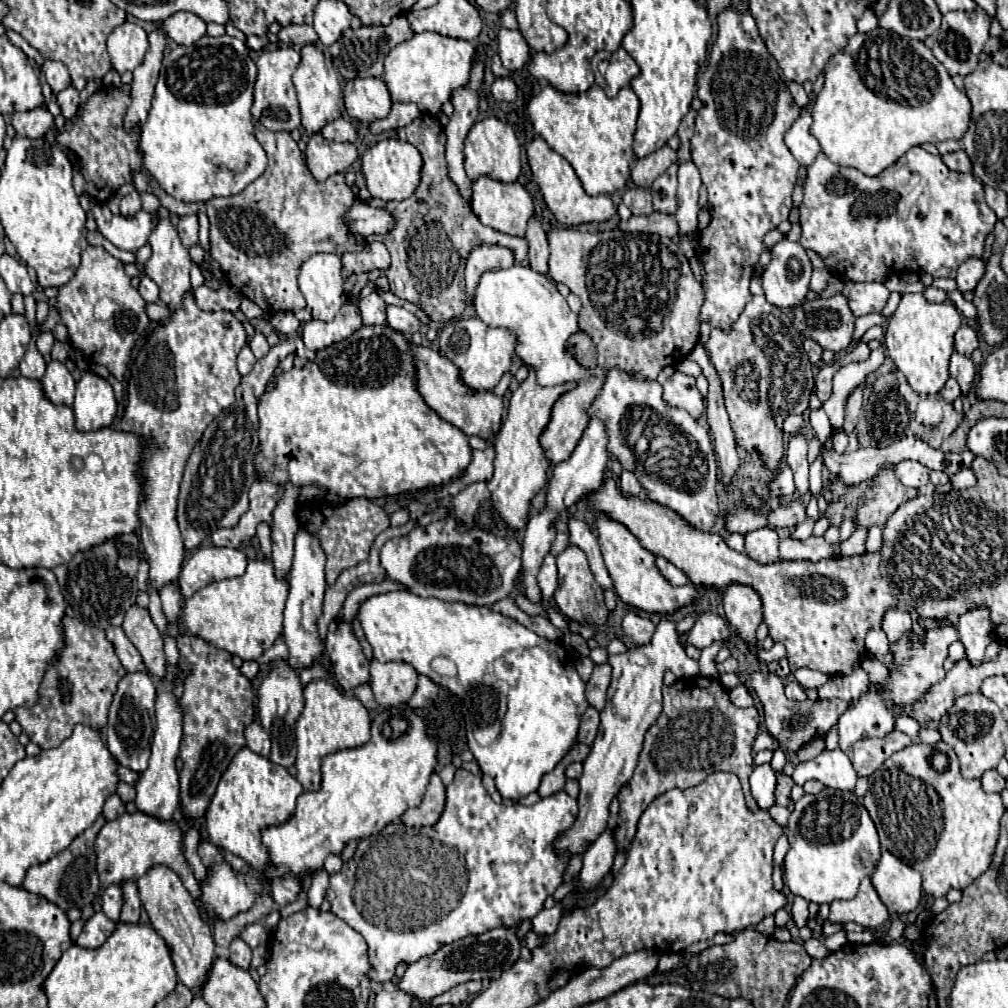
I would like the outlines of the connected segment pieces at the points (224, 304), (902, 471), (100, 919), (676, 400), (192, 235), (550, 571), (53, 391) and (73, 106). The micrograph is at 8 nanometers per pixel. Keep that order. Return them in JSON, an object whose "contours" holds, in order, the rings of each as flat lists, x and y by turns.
{"contours":[[[227,281,219,283,219,289,209,289,207,285,201,285,193,291,195,303,203,311,235,311,239,310,241,296,235,293,233,287]],[[901,461,895,465,895,475,905,487,925,487,929,483,929,469,919,461]],[[95,913,83,927,81,935,77,937,77,945,81,947,101,947,107,941,107,935,115,931,115,921,107,919,103,913]],[[675,371,663,385,663,399,671,407,681,407,689,411,695,419,699,419,699,415,705,411,703,397,695,385,695,377,689,377,681,371]],[[187,215,187,217,181,217,179,225,179,237,181,237,181,243,185,249,193,247,197,243,197,233,199,233,199,223,197,223,197,217,195,215]],[[549,553,539,569,539,575,537,575,537,583,539,583,539,589,541,589,541,595,545,599,551,599,555,589,557,589,557,565,555,565,555,557]],[[51,361,47,365,45,377,41,379,43,393,45,397,55,403,55,405,73,405,73,395,75,395,75,381,67,367,59,361]],[[71,85,71,87,63,89,59,95,56,95,56,102,61,109,61,115,69,120,79,109,79,91]]]}

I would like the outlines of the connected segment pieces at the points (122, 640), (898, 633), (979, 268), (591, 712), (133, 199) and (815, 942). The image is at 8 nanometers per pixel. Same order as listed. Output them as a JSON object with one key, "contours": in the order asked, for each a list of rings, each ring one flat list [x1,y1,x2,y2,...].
{"contours":[[[109,627,109,629,107,629,107,639,113,643,115,653,117,653,121,665,123,665,129,673,133,673,133,671,143,671,143,669,145,669,139,651,135,649,135,645,129,641,129,637,125,635,125,631,123,631,121,627]],[[889,609,883,617,883,631,887,633,889,641,901,639,907,631,911,631,911,617,899,609]],[[967,259,967,261,959,267,959,271,957,271,957,277,955,277,957,289,959,289,961,293,973,291,975,285,979,283,979,279,983,277,983,273,985,273,985,263,983,263,983,259]],[[589,707,581,719,581,727,579,727,579,735,577,741,591,745,595,741,595,735,599,731,599,711,595,711,593,707]],[[133,191,133,193,129,193,127,197,121,199,121,215,131,217,131,215,135,215,139,209,141,209,141,195,139,195,137,191]],[[811,937,809,941,805,941,803,947,805,947,805,951,807,951,811,957,815,957,815,959,821,959,821,957,827,955,827,947,825,947,819,939,815,939,815,937]]]}

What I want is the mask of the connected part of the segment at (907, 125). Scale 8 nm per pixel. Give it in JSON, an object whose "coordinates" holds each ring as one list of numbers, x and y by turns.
{"coordinates":[[877,27,869,33,857,33,843,51,831,57,825,67,825,85,817,95,811,115,813,123,809,131,833,163,839,167,855,167,865,175,879,175,911,147,961,139,971,121,971,101,955,87,947,69,933,57,923,41,907,39]]}

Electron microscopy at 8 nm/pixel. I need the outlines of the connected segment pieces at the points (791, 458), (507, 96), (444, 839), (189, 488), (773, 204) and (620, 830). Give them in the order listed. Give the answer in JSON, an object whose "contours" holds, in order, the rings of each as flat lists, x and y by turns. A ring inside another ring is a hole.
{"contours":[[[793,435,787,445,787,463,795,473,795,489,801,497,809,493,809,461,807,461,807,439]],[[495,79,495,83,491,85,491,95,497,101,513,101,517,95,517,87,511,79]],[[457,769,455,771,455,779,451,781,451,785,447,787,447,805,445,805,445,811,441,815,441,819,433,825,433,827,401,827,401,823,391,823,387,827,383,827,383,831,367,837,367,839,361,839,357,843,357,851,353,855,351,861,345,861,343,863,343,869,339,873,333,873,331,875,331,885,325,893,327,901,331,903,331,911,343,919,349,927,353,927,357,933,361,933,369,945,369,961,371,961,371,969,369,969,369,977,371,981,377,981,377,983,385,983,385,981,391,981,395,977,395,969,399,963,415,963,417,959,421,959,423,955,431,955,435,953,443,943,453,943,453,941,459,941,467,935,479,935,479,933,485,933,493,927,501,927,501,925,513,925,513,923,521,923,523,919,531,919,535,917,541,909,543,909,543,903,549,895,555,893,555,889,563,883,563,873,567,869,567,863,569,863,569,855,557,855,553,853,551,849,551,841,563,833,565,829,569,829,573,825,577,817,577,799,569,797,565,791,559,791,551,797,545,797,541,799,539,803,531,805,531,807,525,807,521,803,495,803,491,799,491,795,485,791,485,787,481,785,481,777,473,775,471,771,467,769],[459,869,465,869,467,871,467,887,465,887,465,893,459,893]],[[299,336,294,339,281,339,279,345,271,347,271,351,255,363,249,375,245,375,235,391,237,399,231,409,223,411,211,425,213,433,203,433,201,441,195,445,193,453,187,459,185,475,181,479,181,491,179,491,179,505,177,505,177,523,185,541,185,549,199,547,205,539,209,539,209,533,217,527,235,527,239,517,249,507,249,487,255,479,253,475,253,457,259,445,257,439,257,401,261,393,265,391,269,379,273,377,277,365,281,359,289,353,298,353,298,356,313,360,315,353,309,351]],[[735,5,731,7,725,7,719,17,717,17,717,25,719,25,719,31,717,31,717,39,711,47,711,57,709,57,709,65,707,65,707,71,699,77,697,81,697,97,703,101,703,107,697,111,697,123,695,123,695,135,691,137,691,155,693,155,693,163,699,167,699,173,701,173,701,179,709,191,709,213,711,213,711,221,705,229,701,229,699,233,699,249,697,249,697,257,699,261,703,263,705,267,705,275,703,275,703,291,705,291,705,303,703,303,703,309,701,309,701,315,699,315,699,321,701,323,709,323,711,329,721,329,721,331,731,331,735,319,741,315,743,307,749,303,751,299,751,293,749,293,749,281,753,277,753,269,759,261,759,255,761,251,765,249,763,247,763,237,767,231,771,229,777,229,777,225,781,221,787,221,789,219,789,211,791,211,791,193,793,193,793,187,795,187,795,179,797,179,797,169,799,169,799,163,795,161,795,157,791,155,791,151,787,149,783,137,785,133,791,129,791,125,795,123,795,119,801,115,801,107,793,101,789,89,787,89,787,83,783,79,783,71,779,69,779,65,775,63,775,59,771,57,771,53,767,51,759,31,757,31,757,25,755,25,755,19,753,15,749,13,749,7,745,11,739,11]],[[703,675,691,679,677,679,671,687,663,687,663,711,659,719,647,729,643,751,635,773,627,785,621,787,619,819,613,831,617,851,627,851,635,835,637,821,647,805,671,789,689,789,703,783,715,771,731,771,739,777,747,807,759,811,749,793,749,775,753,771,753,741,759,731,759,713,755,707,735,707,729,691,719,679]]]}

